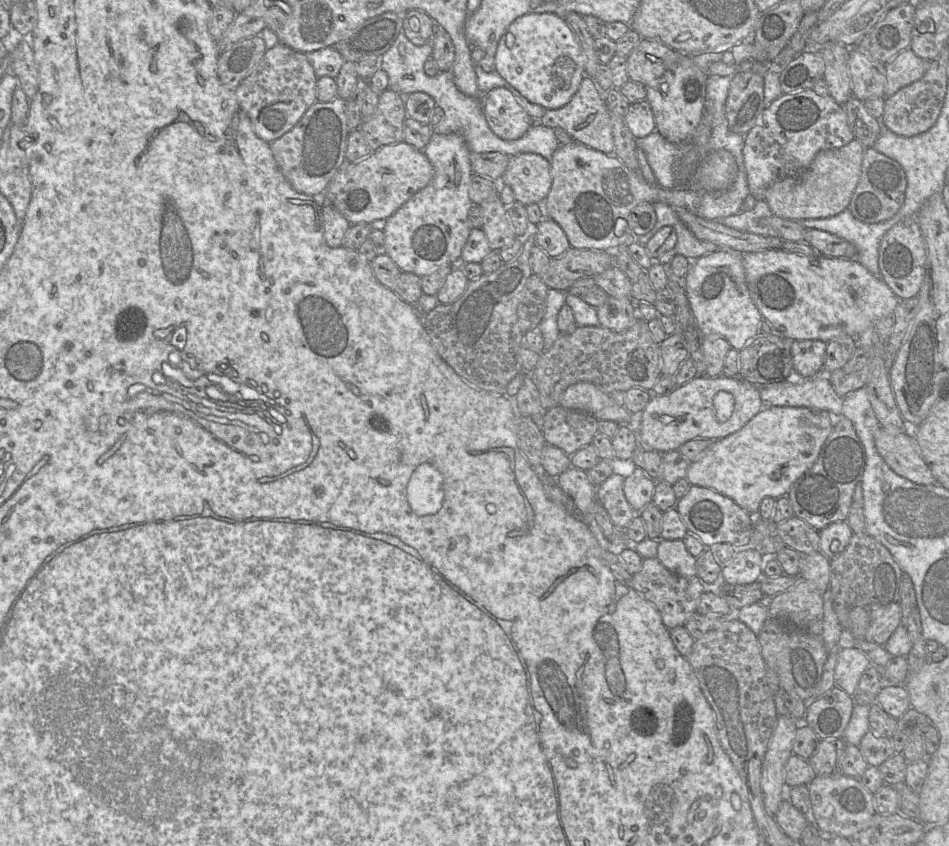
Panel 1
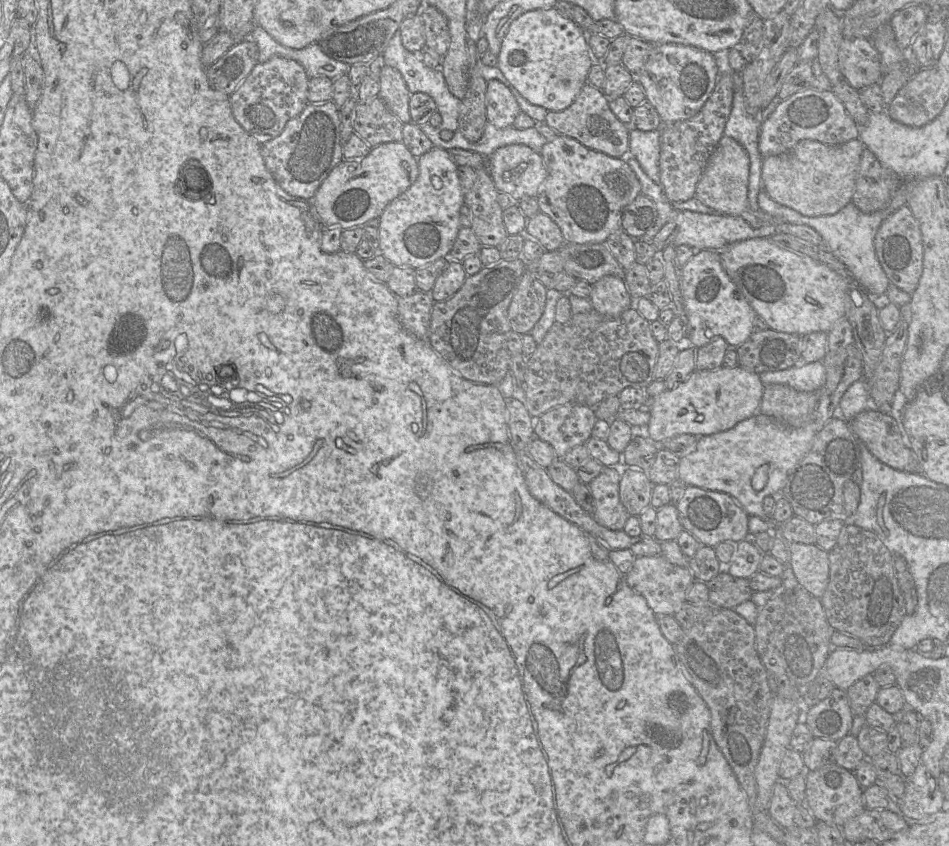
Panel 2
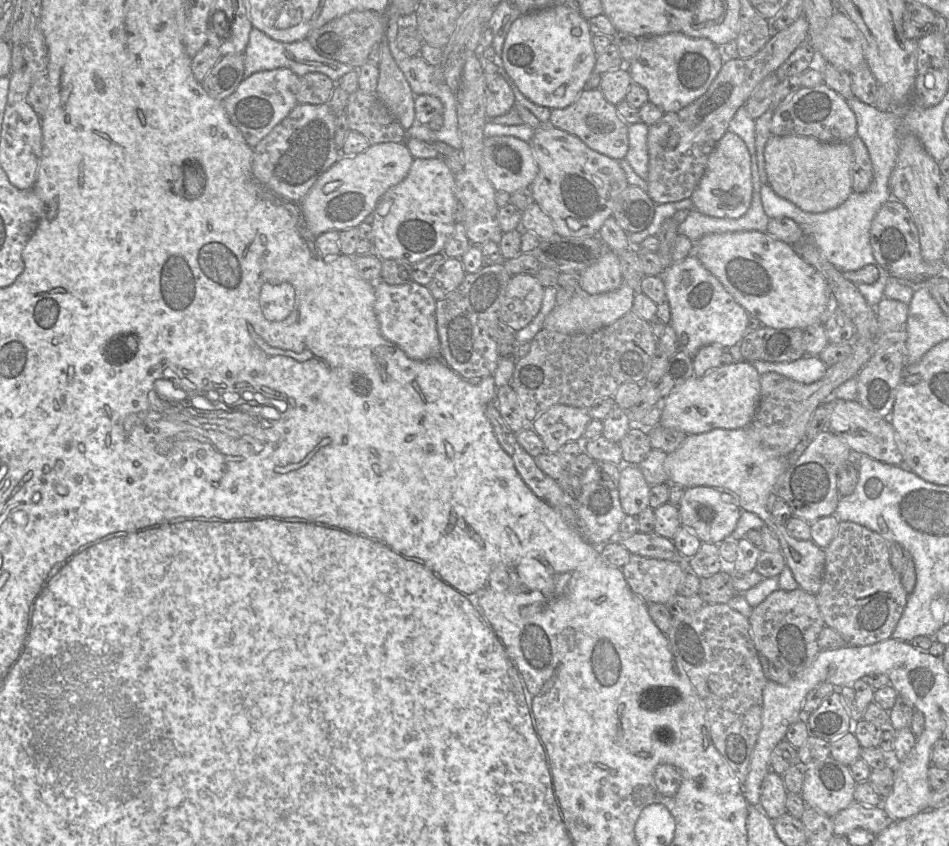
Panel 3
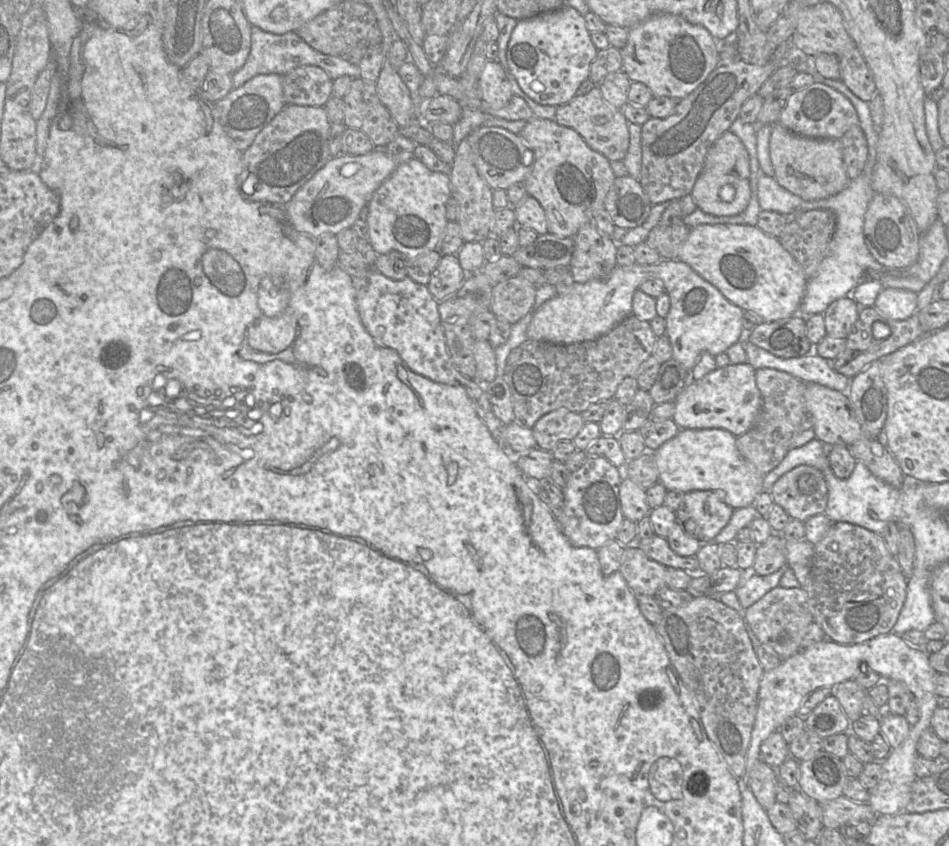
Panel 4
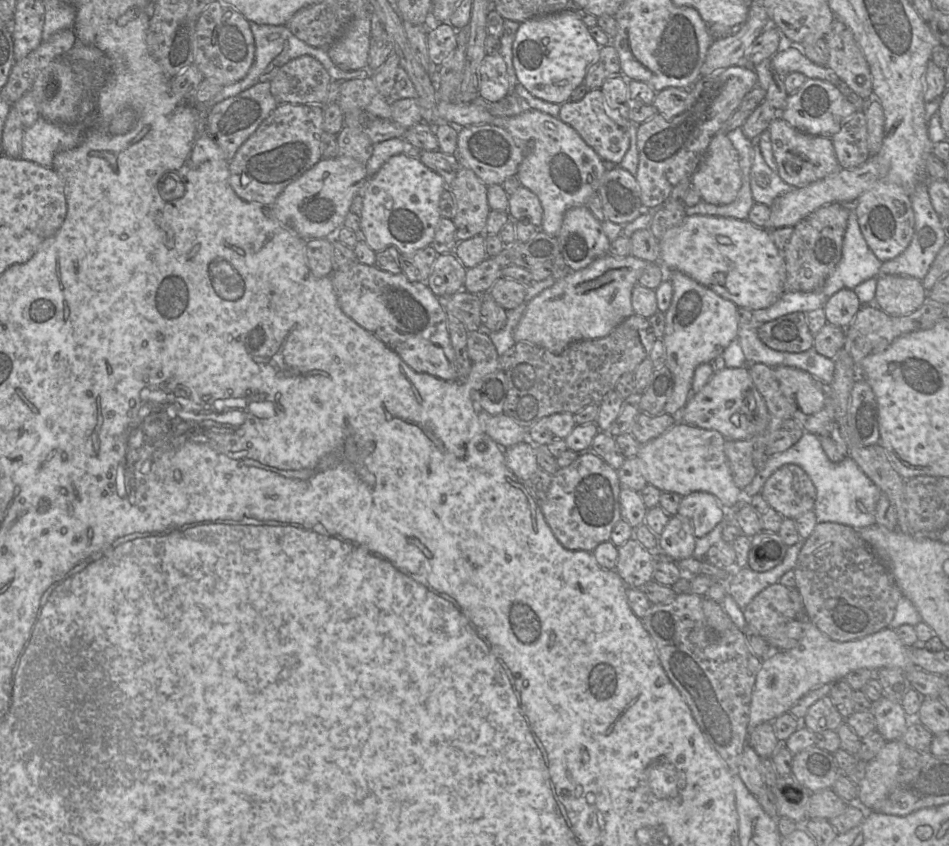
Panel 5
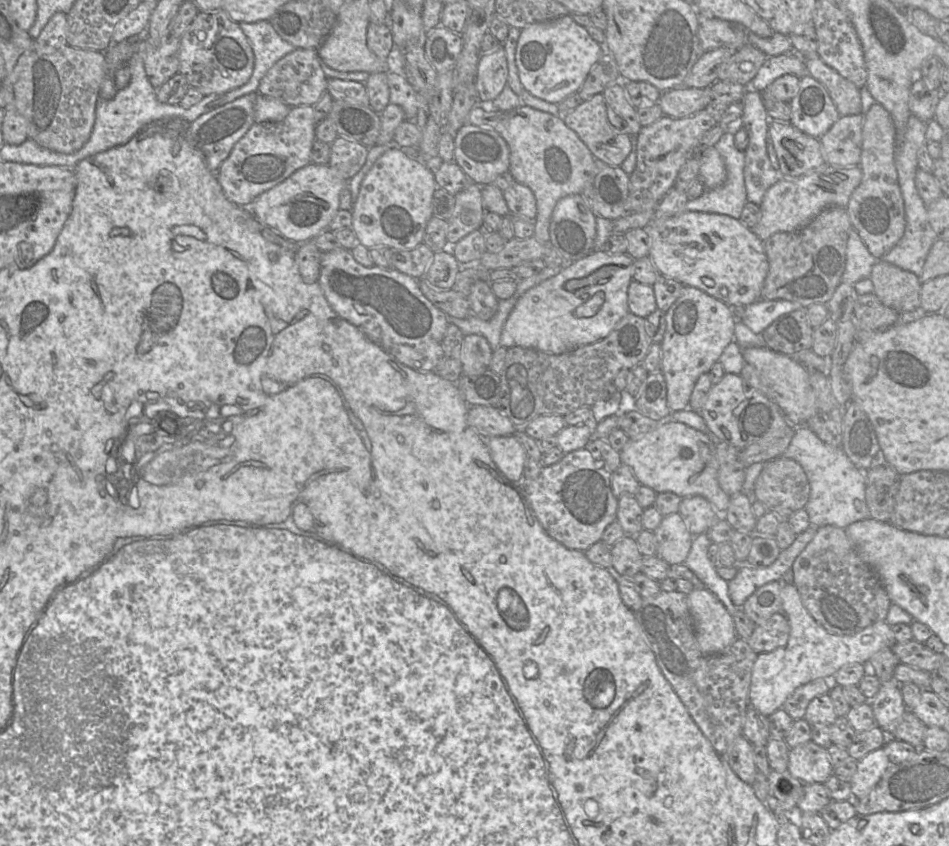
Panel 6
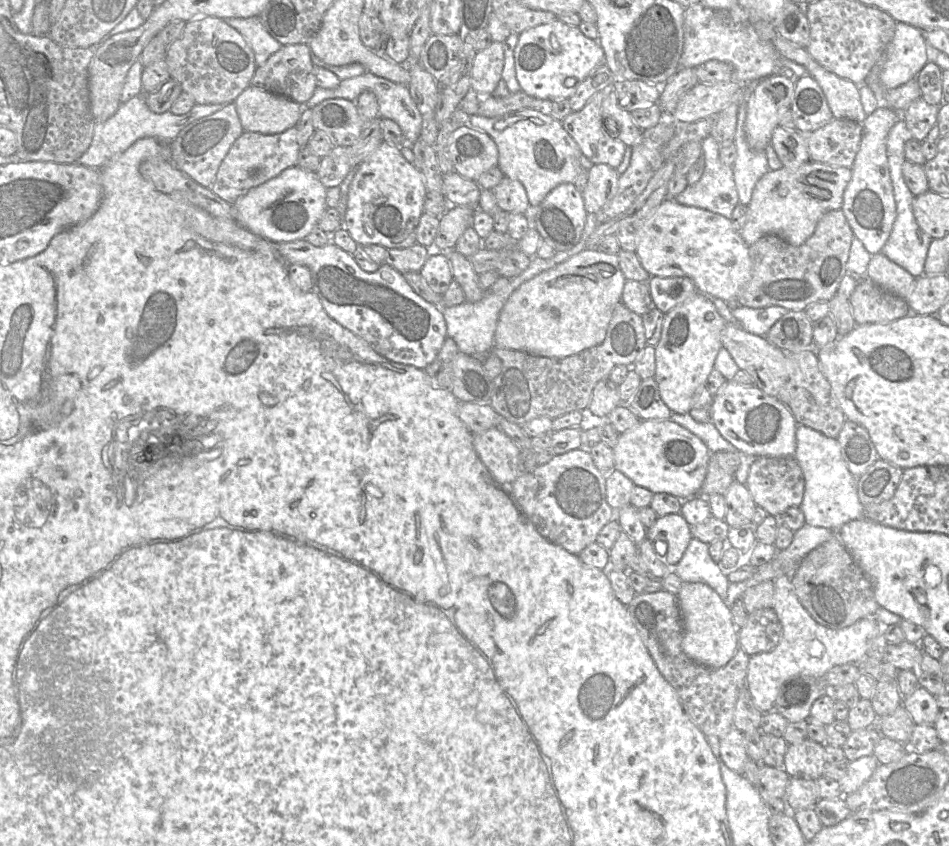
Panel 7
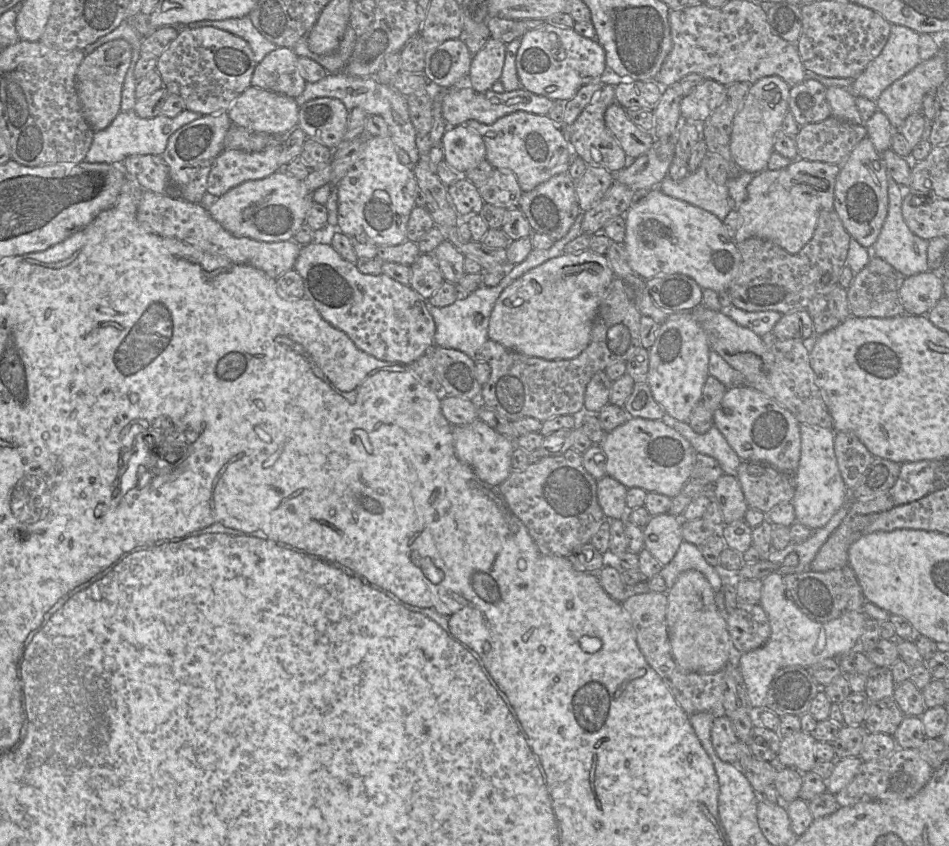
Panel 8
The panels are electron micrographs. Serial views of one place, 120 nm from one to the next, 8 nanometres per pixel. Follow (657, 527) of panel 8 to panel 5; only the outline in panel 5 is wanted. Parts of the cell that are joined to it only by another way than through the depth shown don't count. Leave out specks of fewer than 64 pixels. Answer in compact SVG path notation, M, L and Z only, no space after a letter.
M671 516L658 538L659 555L671 561L690 558L694 553L696 539L685 517Z

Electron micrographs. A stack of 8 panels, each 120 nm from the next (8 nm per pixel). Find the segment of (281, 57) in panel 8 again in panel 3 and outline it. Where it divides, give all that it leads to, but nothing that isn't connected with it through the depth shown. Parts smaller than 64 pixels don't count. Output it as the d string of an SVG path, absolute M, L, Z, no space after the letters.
M320 72L300 76L296 99L298 103L324 104L332 95L335 82Z

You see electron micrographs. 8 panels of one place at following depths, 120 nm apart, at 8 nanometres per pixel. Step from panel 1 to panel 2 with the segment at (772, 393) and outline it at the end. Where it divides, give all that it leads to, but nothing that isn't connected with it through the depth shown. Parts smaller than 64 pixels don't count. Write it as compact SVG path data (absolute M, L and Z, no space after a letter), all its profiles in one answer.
M822 361L811 363L800 362L782 371L764 372L759 374L762 384L784 384L801 392L820 390L826 382L826 370Z

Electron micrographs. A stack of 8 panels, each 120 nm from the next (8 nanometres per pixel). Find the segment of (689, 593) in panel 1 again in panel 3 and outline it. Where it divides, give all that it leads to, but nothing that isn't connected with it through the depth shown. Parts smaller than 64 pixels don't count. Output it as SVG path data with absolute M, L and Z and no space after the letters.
M633 554L621 570L633 593L645 603L660 604L678 595L677 590L689 571L682 563Z

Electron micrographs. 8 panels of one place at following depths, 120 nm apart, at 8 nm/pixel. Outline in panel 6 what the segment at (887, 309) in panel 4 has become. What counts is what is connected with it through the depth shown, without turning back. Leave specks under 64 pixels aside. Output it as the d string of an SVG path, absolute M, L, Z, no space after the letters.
M880 259L869 278L874 286L873 293L885 306L899 314L920 309L921 283L914 273Z

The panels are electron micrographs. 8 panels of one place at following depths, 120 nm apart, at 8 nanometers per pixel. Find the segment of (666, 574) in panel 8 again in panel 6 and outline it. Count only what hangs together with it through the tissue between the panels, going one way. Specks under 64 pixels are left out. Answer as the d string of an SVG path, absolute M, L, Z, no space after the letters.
M707 533L694 535L691 549L683 564L723 603L733 617L737 607L728 595L728 581L718 575L716 566L709 559L708 549L711 544Z

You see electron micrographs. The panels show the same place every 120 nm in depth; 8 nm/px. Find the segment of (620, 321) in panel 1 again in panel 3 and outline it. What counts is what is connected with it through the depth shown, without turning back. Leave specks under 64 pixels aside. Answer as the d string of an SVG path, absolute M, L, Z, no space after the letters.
M609 248L594 264L579 274L580 288L590 295L616 290L624 282L619 254Z

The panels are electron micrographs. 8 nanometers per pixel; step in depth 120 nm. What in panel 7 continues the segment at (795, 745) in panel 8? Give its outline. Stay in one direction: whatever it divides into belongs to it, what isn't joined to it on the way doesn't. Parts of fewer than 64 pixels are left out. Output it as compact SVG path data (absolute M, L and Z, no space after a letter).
M808 738L788 745L783 768L790 777L816 780L824 776L824 766L824 745Z

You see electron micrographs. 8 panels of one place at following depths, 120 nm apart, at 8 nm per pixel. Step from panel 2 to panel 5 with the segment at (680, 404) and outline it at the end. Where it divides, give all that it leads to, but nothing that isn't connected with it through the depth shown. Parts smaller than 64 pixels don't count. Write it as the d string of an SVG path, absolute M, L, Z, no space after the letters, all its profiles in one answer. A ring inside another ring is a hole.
M748 367L725 368L720 372L712 375L705 386L697 393L691 394L688 403L680 413L680 420L689 424L701 427L707 430L716 430L720 432L726 439L730 440L747 440L761 433L768 425L769 412L763 396L757 390ZM751 391L755 402L746 402L747 392Z

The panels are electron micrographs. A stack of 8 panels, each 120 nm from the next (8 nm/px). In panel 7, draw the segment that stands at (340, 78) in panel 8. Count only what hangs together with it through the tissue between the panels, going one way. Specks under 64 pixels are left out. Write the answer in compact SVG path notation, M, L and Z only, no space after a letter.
M368 71L361 76L341 80L335 89L325 89L317 87L312 97L305 103L300 104L313 108L315 105L327 99L342 98L355 101L364 91L371 91L375 94L379 107L379 115L381 118L388 118L395 121L401 128L408 145L413 145L420 137L422 127L422 115L419 112L415 102L413 101L409 88L406 85L394 83L388 79L378 77Z

